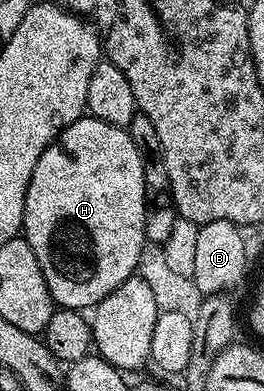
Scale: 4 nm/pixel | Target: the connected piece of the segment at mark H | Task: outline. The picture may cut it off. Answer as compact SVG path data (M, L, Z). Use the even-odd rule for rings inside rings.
M90 115L78 117L72 125L65 127L57 135L55 142L49 147L45 147L41 159L37 159L37 167L33 167L33 179L29 183L25 195L21 233L22 236L26 237L29 247L33 247L33 255L37 255L37 263L41 263L41 275L45 275L45 283L51 292L52 302L58 308L90 310L98 301L105 299L105 295L117 291L117 287L121 287L121 283L125 283L125 279L136 276L147 241L145 235L145 171L143 170L143 162L137 147L133 147L133 139L127 129L113 127L113 123L105 123Z

